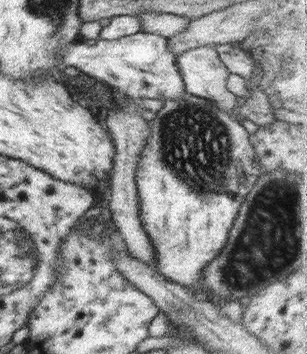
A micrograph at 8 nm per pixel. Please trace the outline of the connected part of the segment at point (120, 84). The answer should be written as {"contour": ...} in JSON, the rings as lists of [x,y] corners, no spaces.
{"contour":[[[140,32],[118,40],[98,40],[96,45],[74,41],[59,51],[58,63],[102,80],[126,98],[178,99],[183,96],[184,81],[177,67],[177,56],[168,50],[168,41],[160,35]]]}

